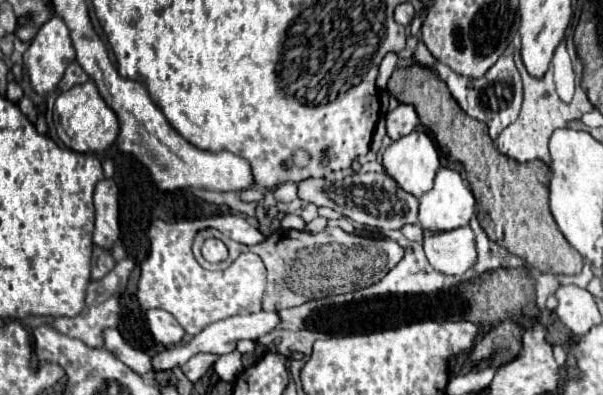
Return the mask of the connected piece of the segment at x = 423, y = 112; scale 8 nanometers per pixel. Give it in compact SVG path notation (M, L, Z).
M417 65L407 67L407 69L397 69L389 79L387 91L399 103L413 105L421 125L433 135L437 145L445 147L449 157L463 165L463 169L467 173L467 183L475 195L477 219L491 241L505 247L509 253L521 257L529 267L533 267L541 273L555 273L555 275L581 273L583 257L579 257L579 253L575 253L575 249L571 249L571 245L567 245L563 233L559 233L555 219L551 217L551 211L549 211L549 167L543 161L529 161L527 165L519 165L517 161L511 161L511 157L501 155L493 147L493 141L489 137L485 137L487 127L483 123L467 117L459 109L459 105L455 105L451 93L447 93L447 85L443 85L443 81L439 81L439 77L431 69L421 69Z

